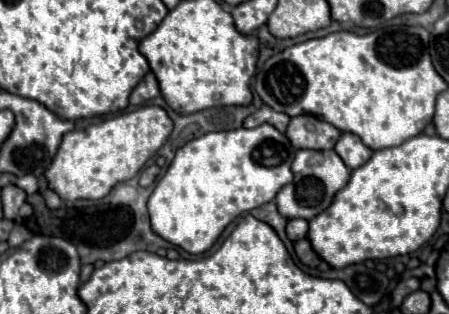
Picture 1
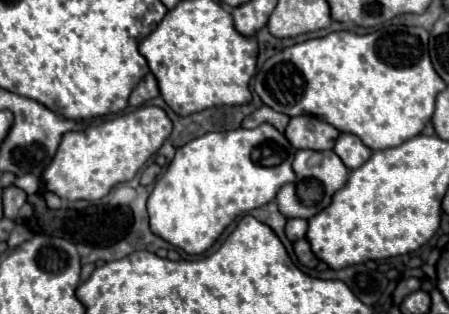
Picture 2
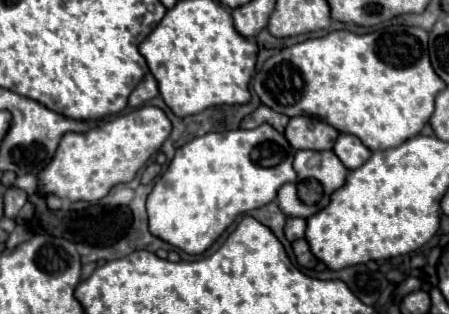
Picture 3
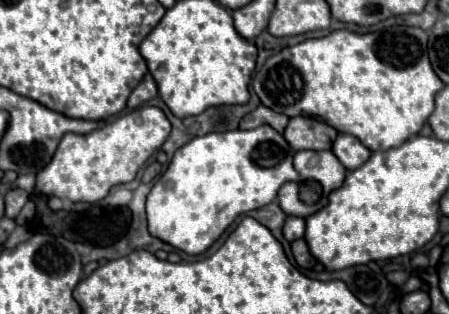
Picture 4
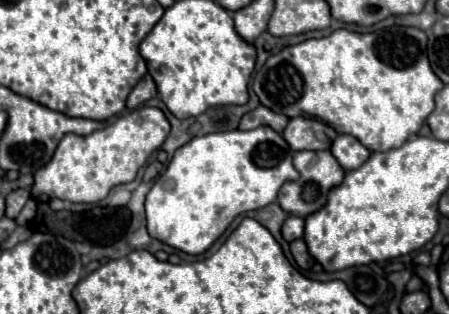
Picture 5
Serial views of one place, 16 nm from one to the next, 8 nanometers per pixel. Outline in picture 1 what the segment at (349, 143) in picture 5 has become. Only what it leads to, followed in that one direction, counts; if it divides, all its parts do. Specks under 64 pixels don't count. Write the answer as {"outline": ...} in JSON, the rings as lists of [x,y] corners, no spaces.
{"outline":[[[348,132],[340,136],[334,150],[350,170],[362,166],[372,156],[372,150],[356,134],[348,134]]]}

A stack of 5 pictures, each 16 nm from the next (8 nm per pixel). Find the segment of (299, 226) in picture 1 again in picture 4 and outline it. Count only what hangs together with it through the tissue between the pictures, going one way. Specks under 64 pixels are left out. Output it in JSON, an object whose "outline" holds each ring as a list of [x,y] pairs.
{"outline":[[[288,216],[286,222],[284,222],[284,228],[282,228],[284,238],[288,242],[302,238],[304,236],[304,230],[306,230],[306,224],[304,224],[304,218],[300,218],[300,216]]]}

